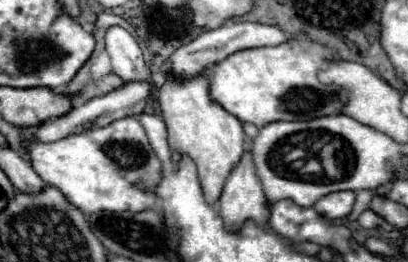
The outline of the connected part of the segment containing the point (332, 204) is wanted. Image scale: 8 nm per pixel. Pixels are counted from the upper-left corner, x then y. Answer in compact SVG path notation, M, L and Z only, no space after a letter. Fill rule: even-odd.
M337 191L333 195L325 195L315 203L315 211L319 215L325 215L327 219L345 219L355 203L353 191Z

